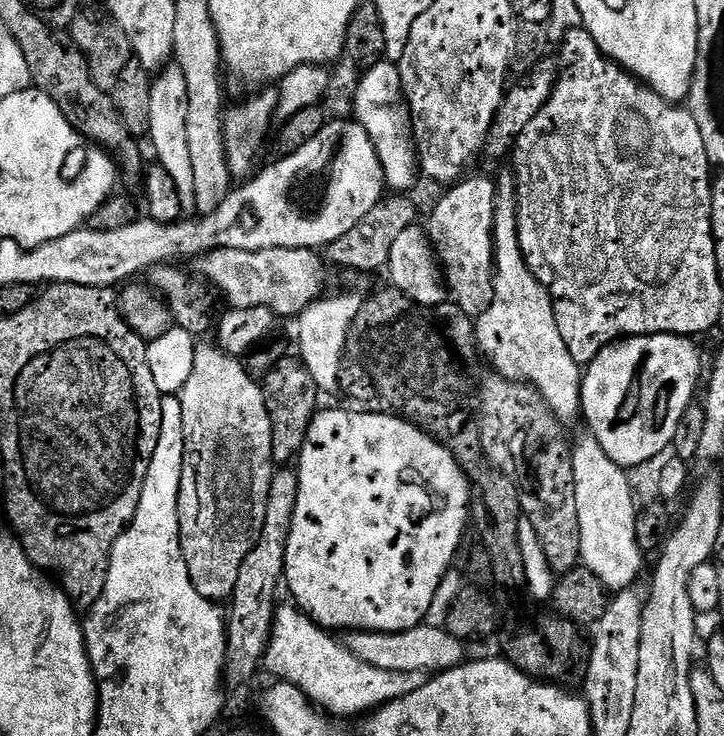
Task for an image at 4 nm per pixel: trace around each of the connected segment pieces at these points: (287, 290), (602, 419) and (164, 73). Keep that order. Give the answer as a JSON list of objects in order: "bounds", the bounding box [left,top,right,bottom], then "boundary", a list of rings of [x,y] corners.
[{"bounds":[203,248,321,317],"boundary":[[[215,248],[203,257],[207,283],[217,288],[232,308],[269,308],[277,317],[299,317],[305,308],[321,297],[320,260],[311,248],[275,248],[274,250],[234,250]]]},{"bounds":[580,336,700,466],"boundary":[[[629,336],[607,344],[587,365],[580,386],[580,406],[587,427],[596,424],[598,442],[623,466],[644,464],[673,447],[678,422],[694,402],[700,352],[686,336]]]},{"bounds":[148,66,196,214],"boundary":[[[164,66],[164,68],[160,72],[160,77],[156,76],[155,79],[152,80],[152,93],[150,94],[150,128],[148,132],[148,136],[150,137],[150,141],[152,140],[152,148],[156,151],[155,159],[158,161],[160,165],[164,167],[166,170],[166,174],[170,174],[170,178],[174,182],[174,190],[178,194],[178,202],[180,203],[181,209],[185,213],[192,214],[196,212],[195,206],[195,190],[194,190],[194,171],[190,162],[190,151],[188,149],[188,142],[186,140],[186,120],[187,120],[187,88],[186,88],[186,80],[183,78],[183,72],[178,66],[171,66],[172,68],[166,68],[170,66]]]}]

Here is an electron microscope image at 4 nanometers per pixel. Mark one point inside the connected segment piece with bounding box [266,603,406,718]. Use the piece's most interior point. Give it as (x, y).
(300, 652)

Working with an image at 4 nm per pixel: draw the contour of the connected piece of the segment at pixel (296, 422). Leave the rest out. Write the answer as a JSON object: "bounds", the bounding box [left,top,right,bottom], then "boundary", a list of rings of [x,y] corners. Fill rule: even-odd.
{"bounds":[262,358,318,466],"boundary":[[[299,358],[279,360],[263,377],[262,387],[272,423],[272,462],[273,465],[284,466],[289,463],[291,456],[293,459],[300,455],[300,447],[304,445],[308,428],[318,411],[318,389],[310,370]]]}

